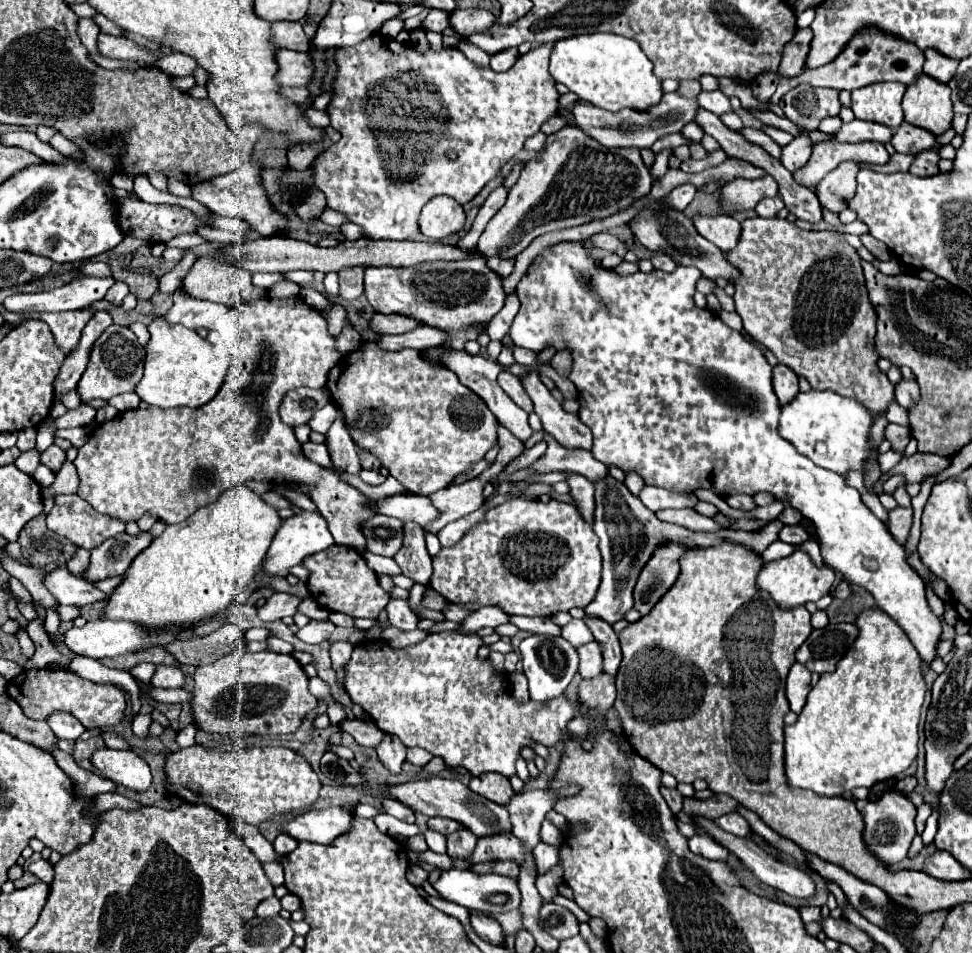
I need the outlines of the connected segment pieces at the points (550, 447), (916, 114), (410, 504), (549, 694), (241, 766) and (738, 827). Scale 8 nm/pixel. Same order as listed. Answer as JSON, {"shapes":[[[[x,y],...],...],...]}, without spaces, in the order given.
{"shapes":[[[[545,434],[545,442],[547,442],[547,452],[543,454],[543,458],[539,458],[535,464],[531,464],[529,468],[511,474],[511,476],[495,476],[491,482],[521,482],[527,474],[533,472],[577,472],[583,474],[589,480],[601,478],[607,474],[607,468],[603,466],[603,462],[595,460],[593,454],[589,450],[567,450],[565,446],[559,446],[559,442],[555,442],[555,438],[551,438],[549,434]]],[[[919,74],[919,78],[907,86],[903,96],[903,112],[909,124],[927,128],[939,136],[951,128],[951,88],[943,86],[943,82],[935,82],[935,78],[927,78],[927,74]]],[[[415,494],[389,496],[375,502],[373,506],[379,510],[379,514],[393,516],[403,522],[417,522],[419,526],[427,526],[429,522],[441,516],[441,512],[435,506],[431,506],[431,500],[427,496],[415,496]]],[[[531,634],[525,640],[521,640],[519,652],[523,658],[523,672],[529,680],[531,700],[535,700],[535,702],[549,702],[551,698],[561,696],[577,672],[577,664],[579,664],[577,650],[561,636]]],[[[193,744],[189,748],[181,748],[171,752],[165,762],[165,776],[167,776],[167,790],[175,794],[183,802],[189,804],[205,804],[229,818],[241,818],[247,824],[259,826],[265,820],[281,818],[295,810],[307,810],[315,804],[321,790],[321,780],[313,766],[295,750],[281,748],[281,746],[267,746],[267,748],[245,748],[245,750],[231,750],[231,752],[217,752],[209,750],[201,744]]],[[[729,812],[729,814],[723,814],[723,816],[715,818],[715,824],[717,824],[721,830],[731,832],[731,834],[735,834],[735,836],[745,836],[745,834],[749,832],[747,820],[745,820],[741,814],[737,814],[737,812]]]]}

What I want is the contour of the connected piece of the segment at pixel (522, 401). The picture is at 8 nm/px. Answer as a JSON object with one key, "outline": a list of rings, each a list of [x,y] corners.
{"outline":[[[501,372],[501,374],[499,374],[499,386],[513,398],[513,402],[515,402],[519,408],[523,408],[523,410],[527,410],[527,412],[533,412],[533,402],[531,402],[529,396],[525,394],[525,390],[523,390],[523,386],[519,384],[519,378],[517,378],[517,376],[513,376],[513,374],[509,374],[509,372]]]}

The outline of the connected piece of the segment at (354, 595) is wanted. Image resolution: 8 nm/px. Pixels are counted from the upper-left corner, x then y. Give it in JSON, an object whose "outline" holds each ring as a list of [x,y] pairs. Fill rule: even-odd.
{"outline":[[[333,546],[331,550],[311,554],[311,558],[305,558],[301,566],[309,570],[307,590],[321,608],[327,608],[333,612],[345,612],[357,618],[375,620],[389,602],[389,594],[379,586],[377,574],[367,566],[363,556],[353,548]]]}

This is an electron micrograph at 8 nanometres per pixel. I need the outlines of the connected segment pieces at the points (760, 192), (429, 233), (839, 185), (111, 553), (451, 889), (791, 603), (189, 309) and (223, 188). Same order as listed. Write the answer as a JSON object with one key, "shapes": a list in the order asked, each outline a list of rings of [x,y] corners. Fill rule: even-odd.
{"shapes":[[[[763,176],[757,180],[735,178],[719,190],[719,212],[721,214],[735,214],[753,210],[761,198],[777,196],[777,182],[773,176]]],[[[449,196],[431,198],[421,214],[419,214],[419,228],[421,234],[429,240],[445,238],[453,232],[459,232],[465,226],[465,212],[463,206]]],[[[841,162],[831,174],[823,178],[817,186],[817,196],[823,208],[839,214],[841,210],[847,208],[849,196],[855,194],[855,176],[859,172],[857,162]]],[[[141,530],[137,536],[121,532],[101,546],[91,550],[91,564],[85,572],[85,580],[105,580],[111,576],[123,576],[131,562],[151,544],[153,536],[149,530]]],[[[451,868],[439,876],[439,880],[433,884],[433,888],[441,894],[441,898],[445,898],[449,902],[455,902],[455,904],[471,908],[471,910],[481,910],[487,914],[511,912],[511,910],[519,908],[519,904],[521,904],[521,892],[519,892],[517,880],[501,876],[501,874],[473,874],[469,870]],[[495,894],[505,894],[507,902],[505,904],[491,904],[491,896],[495,896]]],[[[795,550],[791,556],[775,562],[765,562],[757,574],[757,588],[761,592],[767,592],[783,610],[791,610],[811,600],[817,602],[821,596],[831,592],[833,582],[835,582],[835,572],[829,566],[817,568],[803,550]]],[[[183,282],[177,286],[177,290],[173,292],[173,308],[167,312],[167,320],[169,322],[177,322],[183,324],[187,328],[211,328],[211,324],[215,322],[215,318],[221,312],[221,304],[215,302],[205,302],[199,298],[191,298],[185,290],[183,290]]],[[[251,160],[243,166],[239,166],[237,170],[217,176],[209,182],[201,182],[197,186],[193,186],[193,198],[197,202],[201,202],[203,206],[207,206],[213,214],[219,216],[231,216],[231,218],[243,218],[245,222],[249,222],[249,226],[261,234],[261,236],[273,236],[273,234],[287,234],[287,216],[277,212],[269,198],[267,198],[267,190],[263,186],[263,164]]]]}

